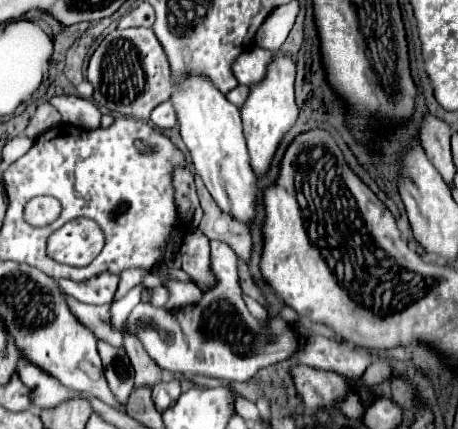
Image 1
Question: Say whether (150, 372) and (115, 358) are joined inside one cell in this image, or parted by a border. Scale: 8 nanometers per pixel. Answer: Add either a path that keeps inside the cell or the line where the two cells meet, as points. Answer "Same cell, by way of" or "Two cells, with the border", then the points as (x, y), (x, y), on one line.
Two cells, with the border (123, 348), (125, 348), (126, 350), (128, 359), (131, 363), (131, 368), (134, 368), (135, 371), (135, 388)

